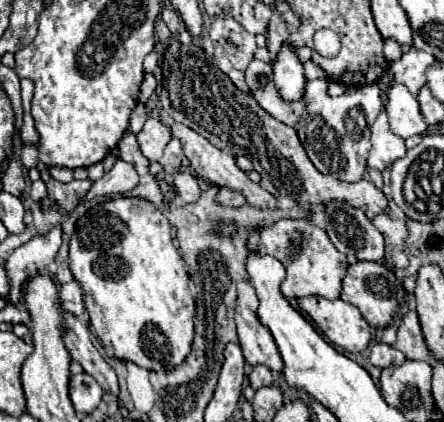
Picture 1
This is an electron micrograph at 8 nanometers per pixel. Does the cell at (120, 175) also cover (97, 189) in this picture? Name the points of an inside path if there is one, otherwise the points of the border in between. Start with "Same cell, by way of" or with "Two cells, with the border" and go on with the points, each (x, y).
Same cell, by way of (109, 186)

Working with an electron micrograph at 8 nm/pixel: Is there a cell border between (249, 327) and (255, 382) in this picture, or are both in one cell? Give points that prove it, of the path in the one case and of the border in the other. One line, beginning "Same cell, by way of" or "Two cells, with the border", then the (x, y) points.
Two cells, with the border (254, 366), (256, 364), (263, 364), (267, 367), (270, 367), (271, 371), (273, 372)

